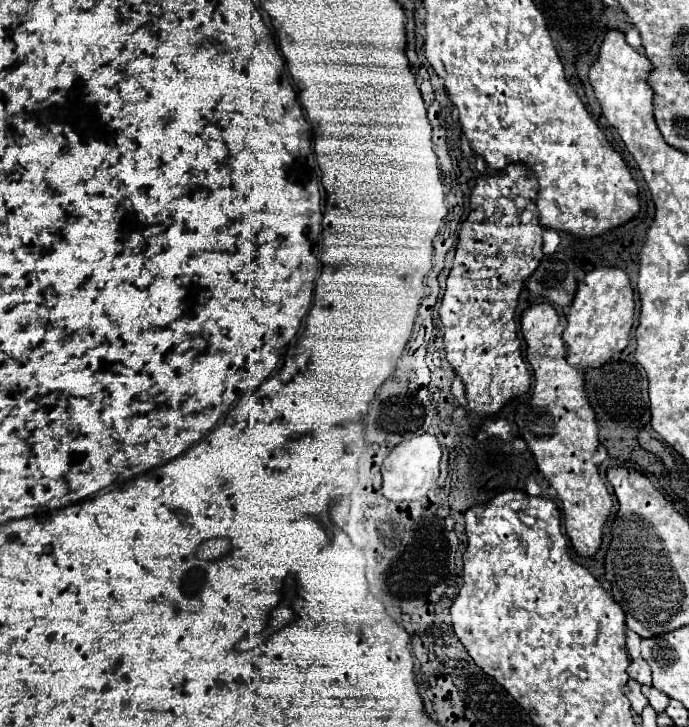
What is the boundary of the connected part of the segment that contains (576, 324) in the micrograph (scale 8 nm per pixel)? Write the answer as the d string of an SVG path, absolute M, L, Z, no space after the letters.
M597 267L589 271L583 281L579 281L573 303L565 315L567 327L563 331L563 341L567 345L567 361L577 369L607 363L613 351L623 351L627 347L633 315L635 297L627 273L619 267Z

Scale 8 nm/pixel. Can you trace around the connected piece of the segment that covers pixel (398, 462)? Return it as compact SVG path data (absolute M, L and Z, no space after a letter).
M421 435L409 441L399 443L383 461L381 465L381 475L383 475L383 495L389 501L417 501L427 491L437 487L437 477L439 477L439 461L441 461L441 445L437 437L433 435Z

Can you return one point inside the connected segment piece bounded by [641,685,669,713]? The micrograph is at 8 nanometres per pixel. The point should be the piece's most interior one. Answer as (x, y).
(658, 699)

